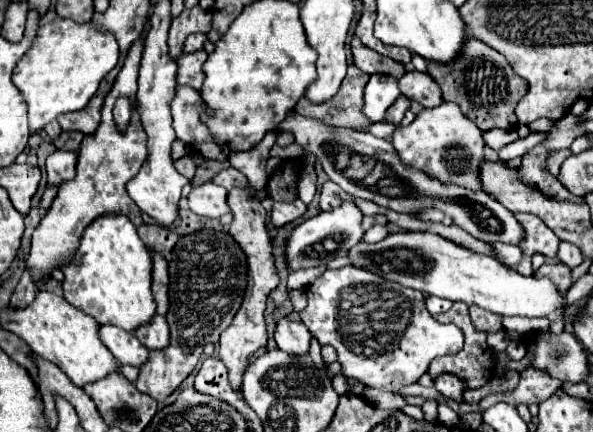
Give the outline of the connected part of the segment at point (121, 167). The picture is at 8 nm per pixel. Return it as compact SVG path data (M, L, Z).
M146 20L144 34L132 44L132 48L124 60L124 66L122 66L120 74L116 76L116 82L114 82L110 94L106 96L106 102L102 106L102 122L100 122L98 130L94 134L84 136L84 140L82 140L82 146L78 150L76 176L58 188L58 194L56 194L50 210L40 220L38 228L34 230L28 266L34 270L36 280L40 278L40 274L44 274L44 272L50 274L52 268L58 268L64 260L72 258L72 254L78 246L80 234L94 218L108 214L108 212L124 212L132 220L134 226L142 224L140 208L136 206L136 202L134 202L134 208L128 206L128 202L132 202L132 198L126 192L126 182L138 174L142 162L146 160L146 134L142 130L142 122L140 122L138 112L132 114L126 130L122 132L112 118L112 108L114 108L118 98L126 96L132 100L136 96L138 66L140 66L140 58L142 58L144 40L146 40L148 30L150 30L150 20Z

